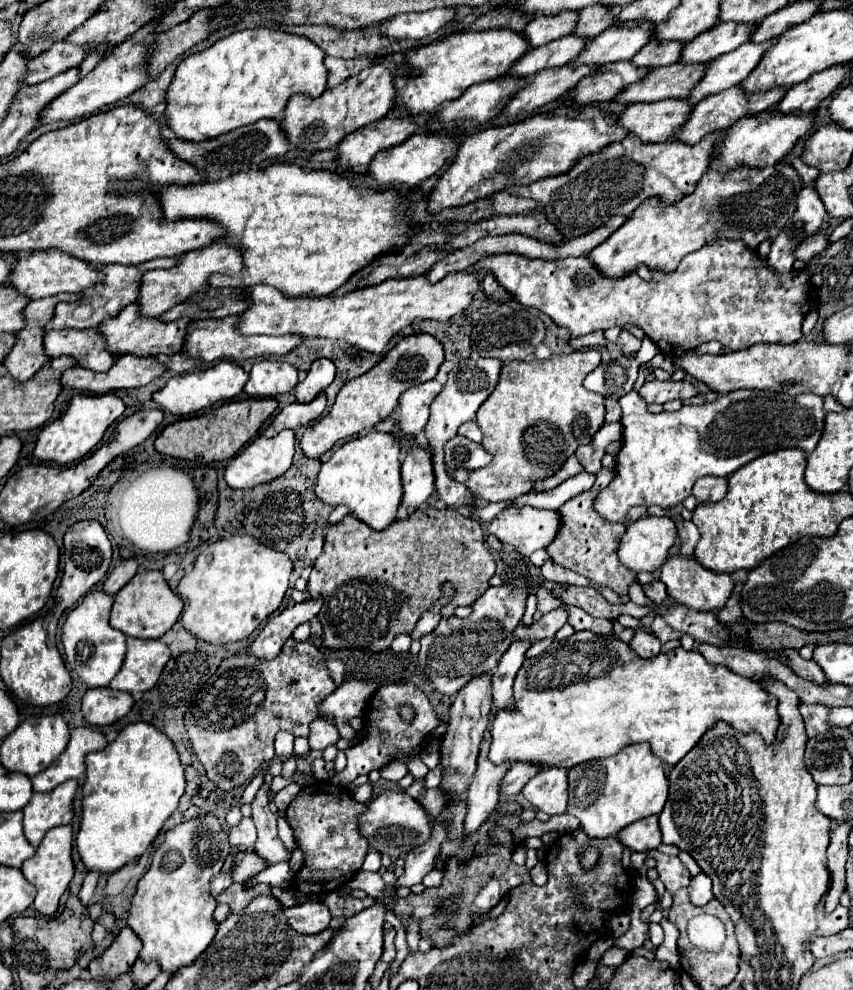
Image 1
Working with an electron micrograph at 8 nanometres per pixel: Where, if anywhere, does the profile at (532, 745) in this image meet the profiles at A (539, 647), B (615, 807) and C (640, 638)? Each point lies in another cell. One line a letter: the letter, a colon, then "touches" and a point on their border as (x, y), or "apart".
A: touches (540, 654)
B: touches (621, 751)
C: touches (640, 656)

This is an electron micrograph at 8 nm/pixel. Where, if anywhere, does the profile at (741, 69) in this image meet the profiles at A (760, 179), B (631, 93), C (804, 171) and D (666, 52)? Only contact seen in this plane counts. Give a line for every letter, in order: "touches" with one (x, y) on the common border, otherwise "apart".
A: apart
B: touches (696, 82)
C: apart
D: apart

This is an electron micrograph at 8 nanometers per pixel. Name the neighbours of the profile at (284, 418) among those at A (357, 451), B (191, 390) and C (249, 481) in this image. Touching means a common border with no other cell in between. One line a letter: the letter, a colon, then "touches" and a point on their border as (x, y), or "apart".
A: apart
B: apart
C: touches (278, 432)

